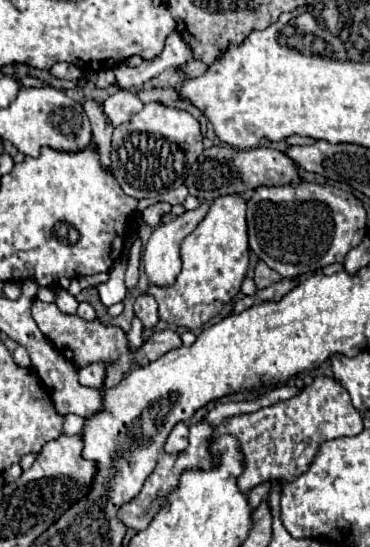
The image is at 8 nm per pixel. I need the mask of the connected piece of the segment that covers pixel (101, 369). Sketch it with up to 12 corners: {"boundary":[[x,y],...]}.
{"boundary":[[105,363],[79,369],[83,387],[101,389],[107,377]]}

